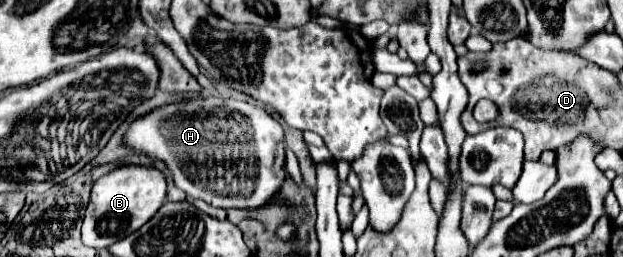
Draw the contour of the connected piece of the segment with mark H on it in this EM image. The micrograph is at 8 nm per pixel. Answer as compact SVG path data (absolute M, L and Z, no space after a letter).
M196 97L164 105L134 121L124 143L166 161L176 187L212 207L264 207L286 181L284 127L264 107L236 99Z

